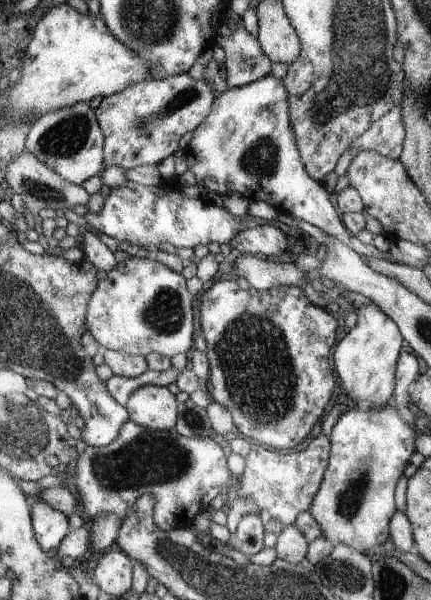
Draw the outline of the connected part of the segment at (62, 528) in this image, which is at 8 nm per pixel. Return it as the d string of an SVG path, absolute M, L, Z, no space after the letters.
M42 500L32 505L32 524L41 547L52 553L56 553L70 533L71 525L65 512L50 507L49 503Z

